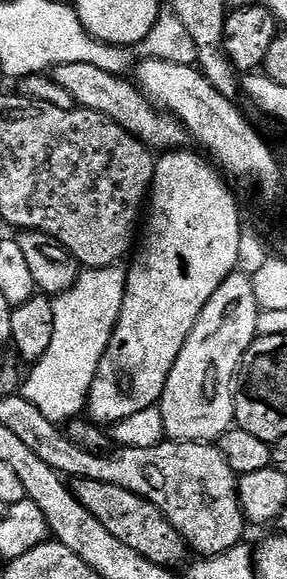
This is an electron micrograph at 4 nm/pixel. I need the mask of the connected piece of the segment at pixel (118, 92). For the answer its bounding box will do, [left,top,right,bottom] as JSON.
[52,63,188,151]

